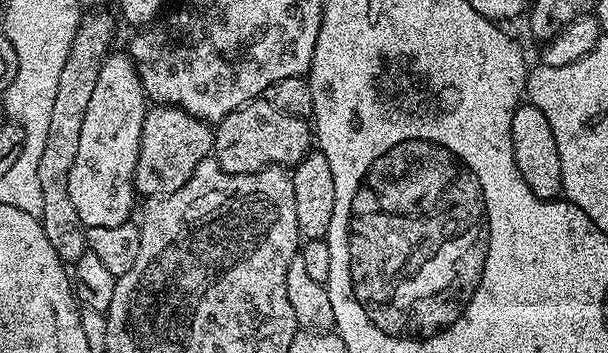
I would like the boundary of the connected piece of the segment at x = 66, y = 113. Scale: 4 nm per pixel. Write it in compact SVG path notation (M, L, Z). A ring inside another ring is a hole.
M88 16L81 19L70 46L70 54L62 66L62 75L58 78L58 90L54 93L54 107L50 114L50 127L46 133L46 147L42 149L38 165L38 183L42 185L42 214L40 225L54 246L54 254L65 265L75 265L86 250L86 229L74 210L74 201L70 198L70 169L78 155L78 142L82 135L82 122L86 119L86 106L94 94L94 85L98 82L98 70L102 70L104 60L113 47L112 35L116 32L116 20L112 16Z

